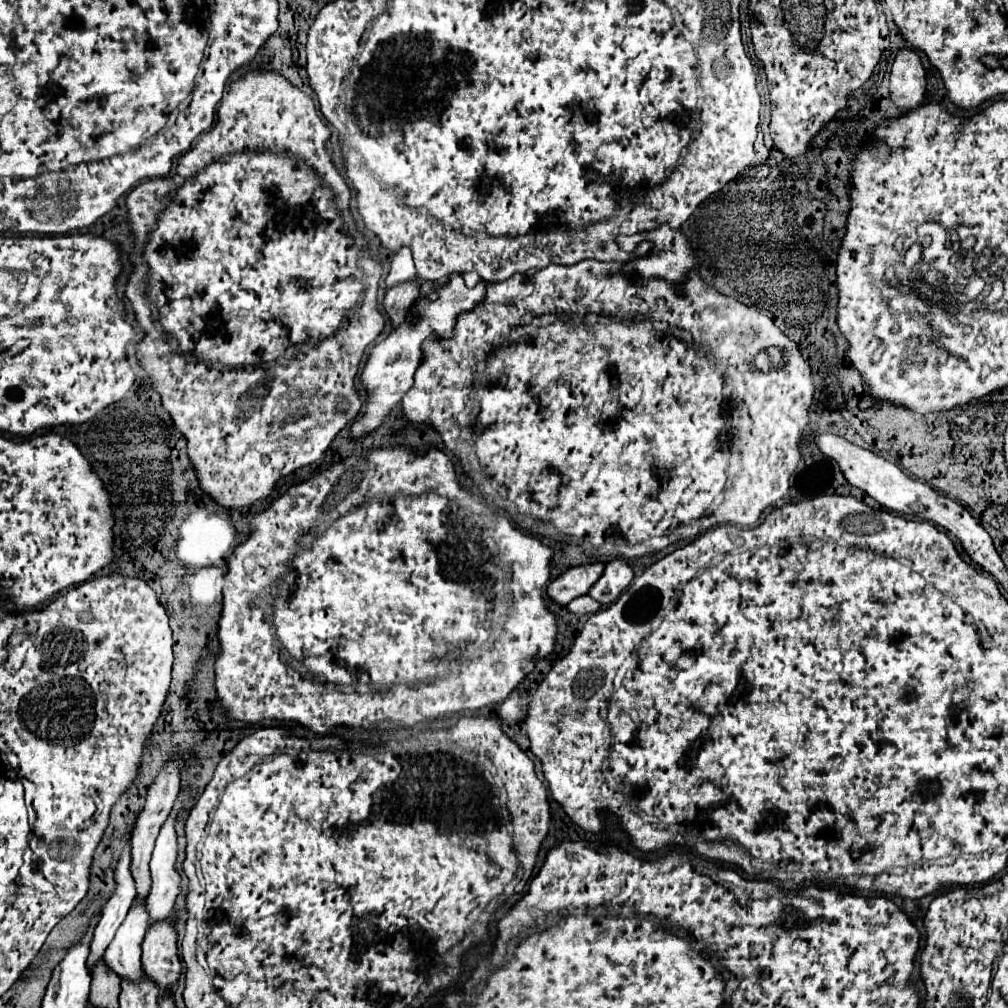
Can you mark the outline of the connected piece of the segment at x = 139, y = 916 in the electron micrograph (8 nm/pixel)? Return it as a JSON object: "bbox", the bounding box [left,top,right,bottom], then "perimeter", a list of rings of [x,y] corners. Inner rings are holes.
{"bbox":[104,902,148,984],"perimeter":[[[138,902],[138,906],[132,906],[128,910],[126,922],[118,928],[114,940],[110,942],[104,960],[108,968],[118,974],[122,980],[130,980],[138,984],[142,980],[142,964],[140,964],[140,944],[146,934],[148,926],[148,914],[146,914],[146,902]]]}

